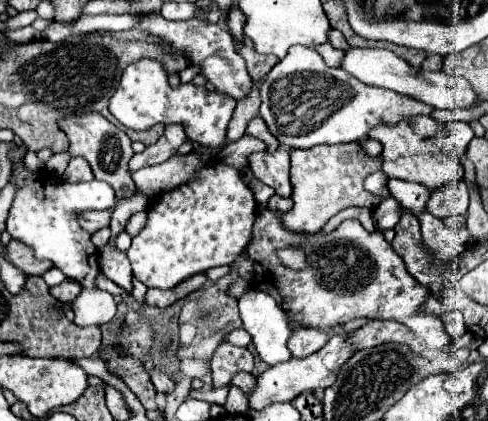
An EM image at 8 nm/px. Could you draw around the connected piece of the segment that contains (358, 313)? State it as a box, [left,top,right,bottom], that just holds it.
[247,208,451,348]

